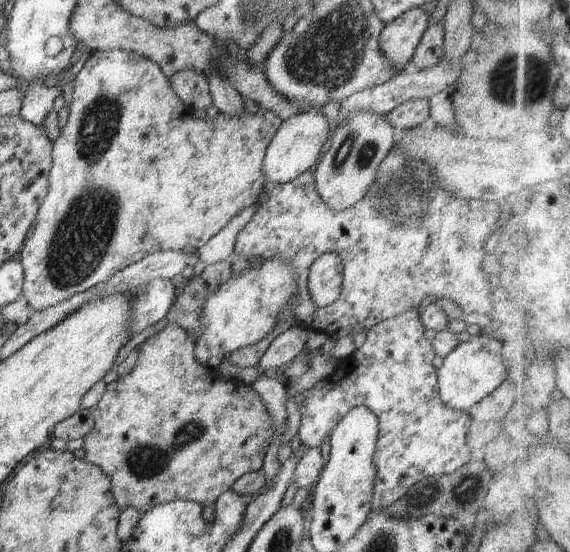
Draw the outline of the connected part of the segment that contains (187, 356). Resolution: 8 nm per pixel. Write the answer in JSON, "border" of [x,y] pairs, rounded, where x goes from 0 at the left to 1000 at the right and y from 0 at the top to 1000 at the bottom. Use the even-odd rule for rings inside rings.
{"border":[[[296,583],[286,600],[265,609],[254,621],[249,621],[244,652],[233,672],[226,679],[209,681],[204,690],[188,696],[177,726],[156,743],[165,761],[165,774],[147,793],[147,833],[161,842],[170,842],[184,857],[193,873],[193,893],[209,928],[233,918],[242,926],[244,933],[251,933],[275,915],[309,906],[330,906],[358,915],[356,940],[368,947],[377,940],[377,908],[391,893],[402,891],[409,875],[421,868],[426,859],[460,851],[460,841],[479,792],[477,761],[467,739],[461,737],[460,725],[454,723],[454,716],[440,701],[433,701],[430,712],[423,712],[416,705],[419,697],[412,694],[412,688],[391,687],[382,674],[342,650],[342,625],[342,618],[333,616],[330,605],[314,589]]]}

